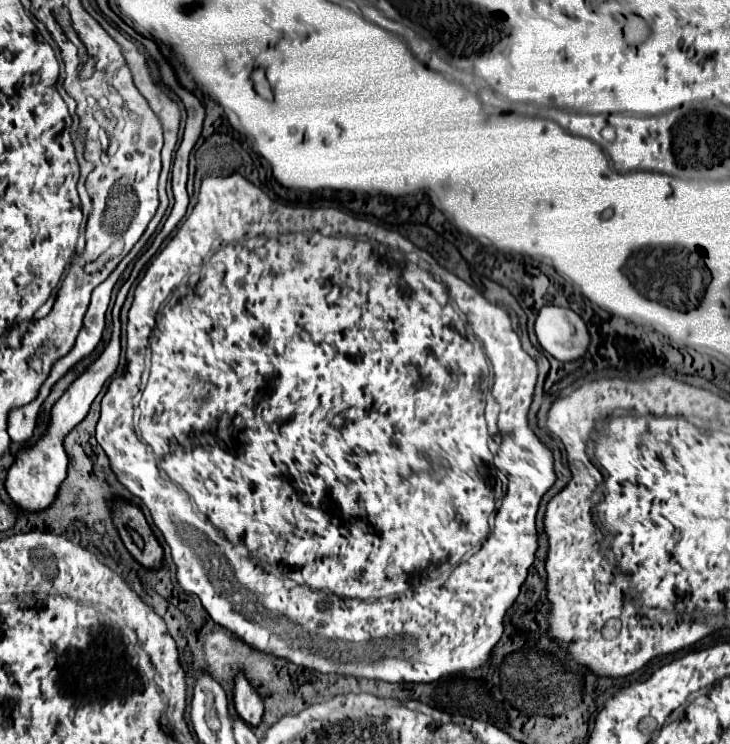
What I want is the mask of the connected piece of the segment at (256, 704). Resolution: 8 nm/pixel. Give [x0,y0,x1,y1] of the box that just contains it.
[235,675,263,727]

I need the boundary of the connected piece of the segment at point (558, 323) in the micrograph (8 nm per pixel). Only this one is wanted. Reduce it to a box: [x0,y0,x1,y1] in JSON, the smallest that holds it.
[535,305,591,363]

